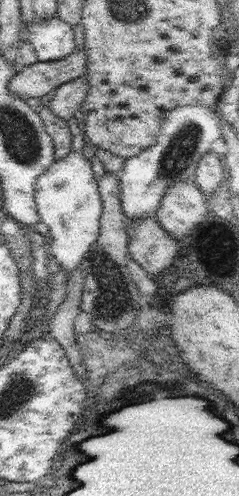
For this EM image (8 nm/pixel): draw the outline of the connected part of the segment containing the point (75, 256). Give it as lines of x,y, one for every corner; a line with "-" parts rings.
81,152
68,153
38,177
34,192
36,211
40,221
48,226
52,238
50,256
54,256
67,273
80,267
87,249
99,236
103,207
100,196
92,165
88,163
88,159
84,159

